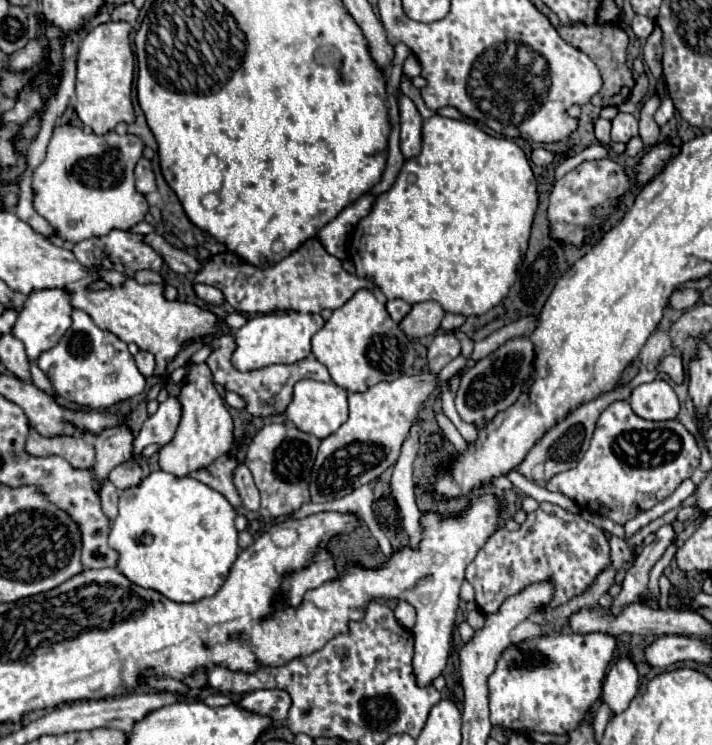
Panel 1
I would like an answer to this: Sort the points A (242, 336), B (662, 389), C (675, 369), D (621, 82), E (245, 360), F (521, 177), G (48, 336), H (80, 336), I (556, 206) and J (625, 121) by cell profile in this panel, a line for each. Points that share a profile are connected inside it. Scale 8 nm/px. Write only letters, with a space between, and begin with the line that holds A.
A E
B
C
D
F
G
H
I
J

